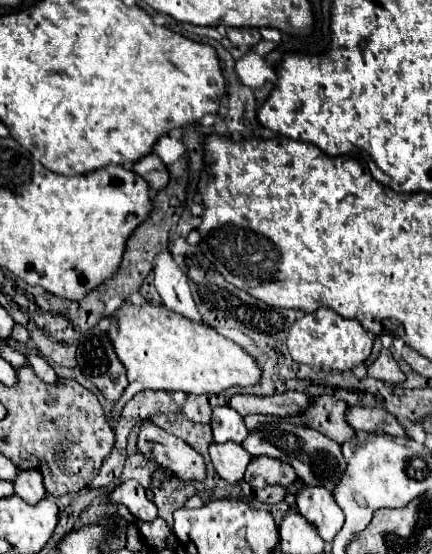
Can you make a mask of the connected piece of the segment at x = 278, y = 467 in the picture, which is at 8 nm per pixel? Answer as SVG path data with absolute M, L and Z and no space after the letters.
M258 456L252 458L252 462L246 468L244 480L252 488L264 488L270 484L280 484L280 486L290 486L296 480L296 472L290 464L284 464L280 460L268 458L268 456Z

